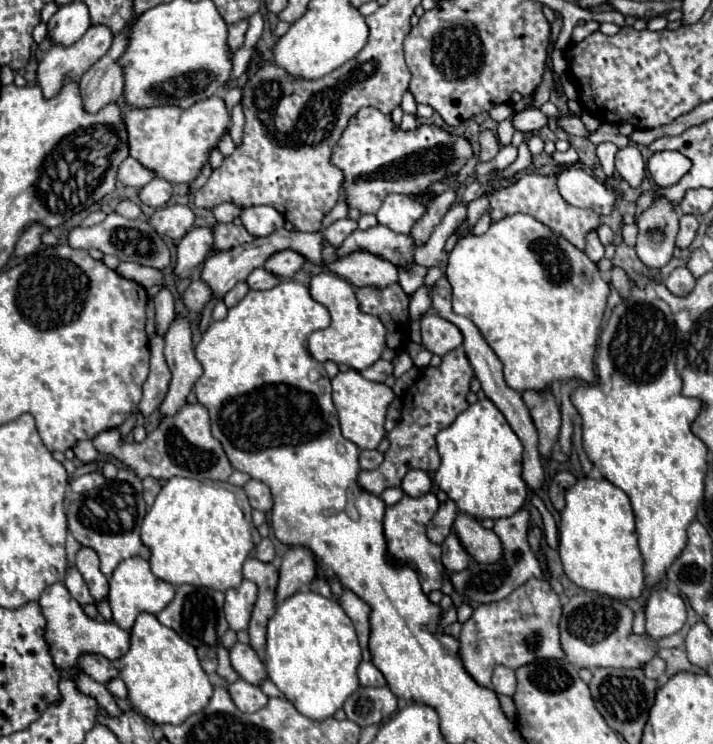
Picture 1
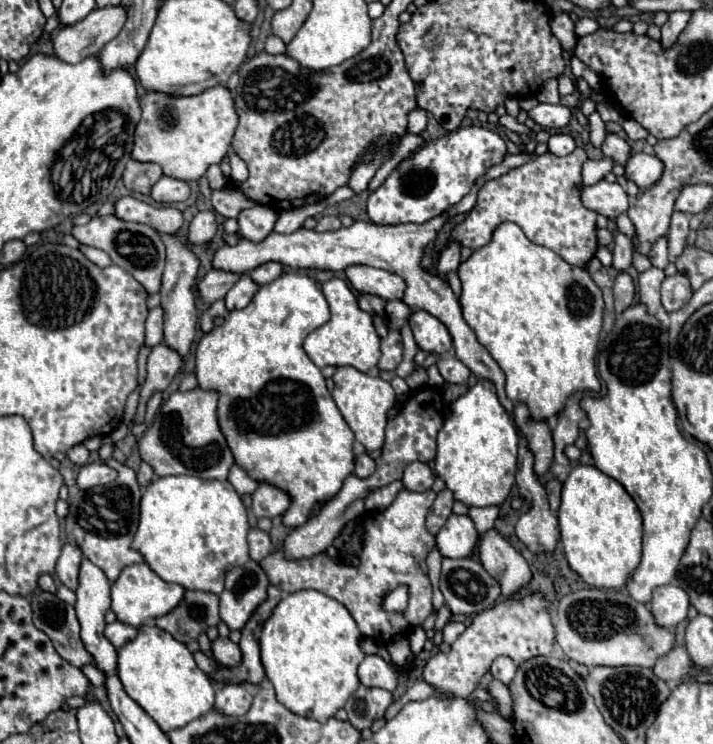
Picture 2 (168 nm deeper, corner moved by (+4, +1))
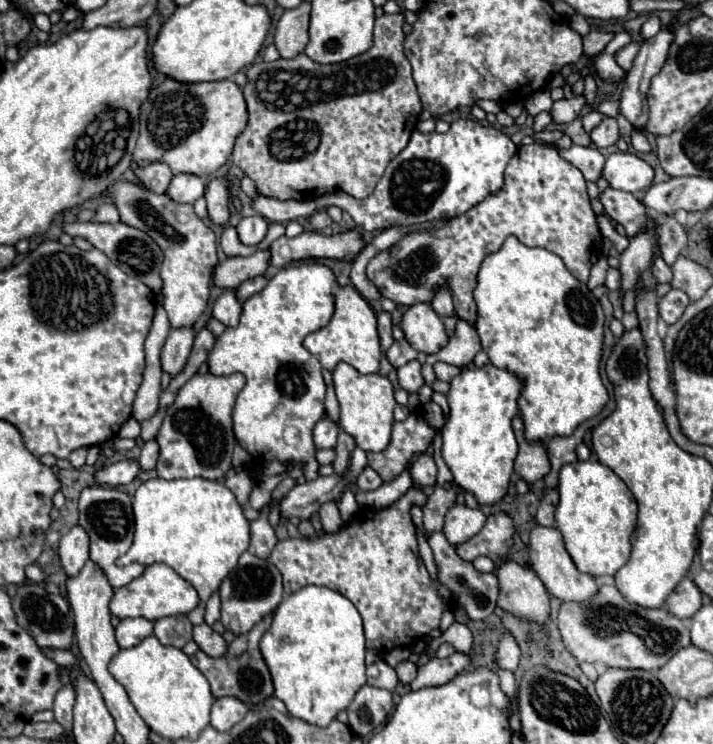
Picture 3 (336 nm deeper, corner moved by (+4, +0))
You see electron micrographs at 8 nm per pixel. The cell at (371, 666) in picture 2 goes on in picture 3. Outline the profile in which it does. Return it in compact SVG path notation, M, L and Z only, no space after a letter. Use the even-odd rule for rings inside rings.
M378 660L372 666L368 666L366 674L368 674L368 684L376 686L376 688L384 688L384 690L392 692L398 684L396 670L392 666L388 666L384 660Z

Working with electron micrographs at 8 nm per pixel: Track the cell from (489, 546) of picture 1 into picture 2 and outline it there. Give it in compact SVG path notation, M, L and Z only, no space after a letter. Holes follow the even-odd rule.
M496 529L478 537L478 557L484 569L500 581L504 597L514 595L532 577L526 559Z

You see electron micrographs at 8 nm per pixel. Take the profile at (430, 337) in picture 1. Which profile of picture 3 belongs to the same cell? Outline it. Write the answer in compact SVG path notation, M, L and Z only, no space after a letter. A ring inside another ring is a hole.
M414 304L408 308L400 320L400 328L408 344L424 354L436 354L448 344L444 324L430 304Z

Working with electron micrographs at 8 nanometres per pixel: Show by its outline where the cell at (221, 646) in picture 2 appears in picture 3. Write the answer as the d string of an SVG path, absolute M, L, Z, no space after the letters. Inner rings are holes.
M200 624L192 628L192 640L200 646L202 652L206 652L208 656L216 658L216 656L224 656L228 644L224 642L224 638L220 634L216 634L208 624Z

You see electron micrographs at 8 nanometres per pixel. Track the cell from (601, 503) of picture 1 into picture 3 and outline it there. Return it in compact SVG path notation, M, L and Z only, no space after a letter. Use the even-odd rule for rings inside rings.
M578 460L564 464L560 470L558 494L560 500L554 514L556 528L562 532L566 550L576 568L592 576L614 576L628 562L630 536L636 526L638 506L628 486L598 460Z

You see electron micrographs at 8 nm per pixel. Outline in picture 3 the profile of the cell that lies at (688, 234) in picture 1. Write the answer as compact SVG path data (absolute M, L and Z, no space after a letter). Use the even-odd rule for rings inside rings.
M668 216L658 226L658 244L660 244L660 250L662 250L662 258L668 266L672 266L676 262L682 248L686 248L686 242L688 242L686 228L680 226L672 216Z

